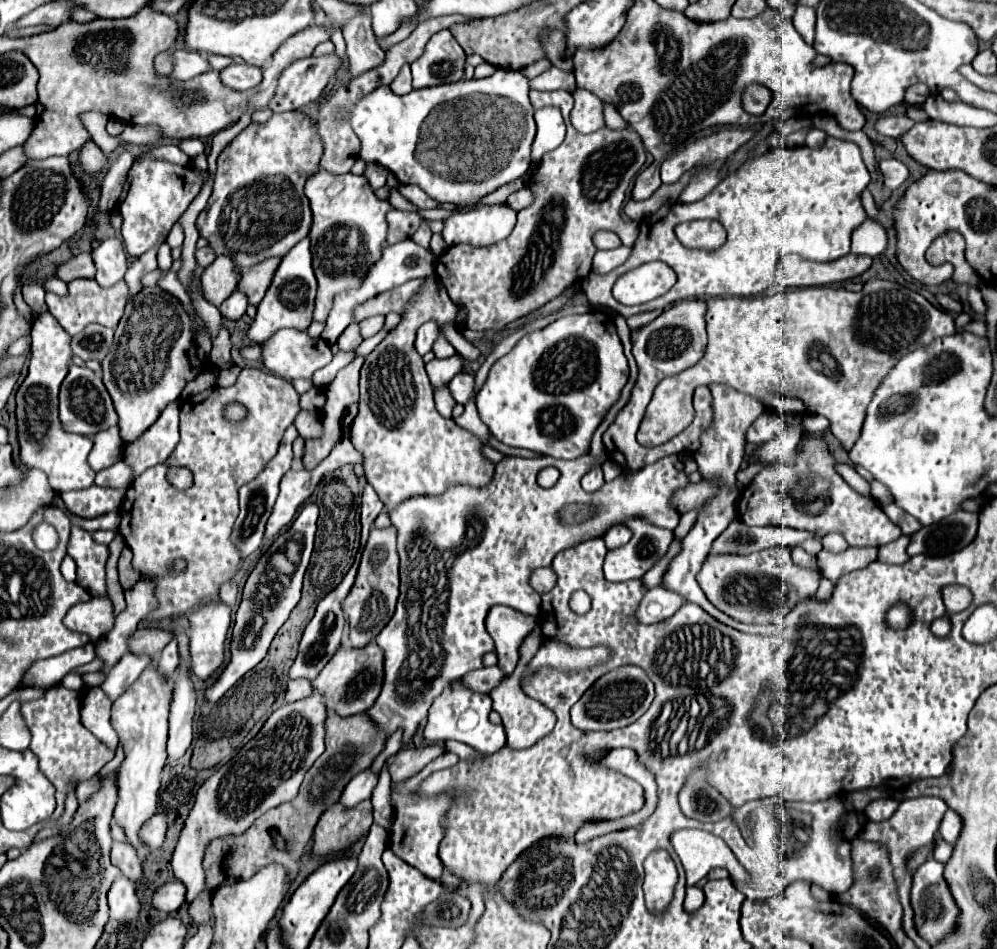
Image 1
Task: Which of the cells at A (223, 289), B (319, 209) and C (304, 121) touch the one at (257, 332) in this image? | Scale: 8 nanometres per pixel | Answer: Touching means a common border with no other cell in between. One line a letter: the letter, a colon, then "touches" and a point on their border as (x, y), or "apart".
A: apart
B: touches (314, 277)
C: touches (294, 246)

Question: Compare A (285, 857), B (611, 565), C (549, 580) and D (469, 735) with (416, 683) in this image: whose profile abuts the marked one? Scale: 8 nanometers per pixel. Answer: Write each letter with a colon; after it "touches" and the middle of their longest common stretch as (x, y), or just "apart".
A: touches (376, 725)
B: touches (657, 526)
C: touches (530, 576)
D: touches (439, 695)

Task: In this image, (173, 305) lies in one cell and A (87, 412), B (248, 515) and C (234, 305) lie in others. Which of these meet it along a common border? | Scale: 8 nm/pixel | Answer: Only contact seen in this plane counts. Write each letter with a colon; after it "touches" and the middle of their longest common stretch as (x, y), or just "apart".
A: touches (110, 397)
B: apart
C: apart

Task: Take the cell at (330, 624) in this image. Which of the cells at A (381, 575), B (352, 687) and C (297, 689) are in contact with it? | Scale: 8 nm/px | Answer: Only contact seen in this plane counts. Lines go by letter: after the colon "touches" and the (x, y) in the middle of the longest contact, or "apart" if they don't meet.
A: touches (344, 612)
B: touches (326, 662)
C: touches (300, 677)

